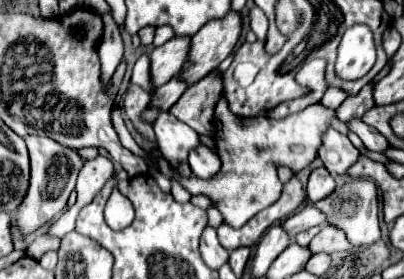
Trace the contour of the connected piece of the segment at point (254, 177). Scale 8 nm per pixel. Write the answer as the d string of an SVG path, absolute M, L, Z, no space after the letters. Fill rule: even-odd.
M221 98L215 108L215 136L213 136L217 154L223 158L223 166L219 174L215 174L215 178L207 182L199 178L181 178L169 168L167 160L161 160L159 170L167 178L177 176L183 188L187 188L193 196L195 194L209 196L215 202L217 210L223 214L225 222L231 228L241 228L259 210L271 206L279 198L283 186L277 178L277 168L287 166L297 174L315 160L317 150L323 144L325 130L334 128L343 134L348 133L347 124L340 121L335 114L337 114L335 108L313 104L313 106L307 106L303 112L291 114L281 120L271 120L267 116L239 118L231 114L229 102Z

